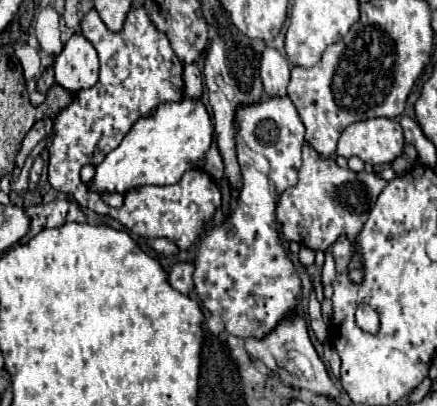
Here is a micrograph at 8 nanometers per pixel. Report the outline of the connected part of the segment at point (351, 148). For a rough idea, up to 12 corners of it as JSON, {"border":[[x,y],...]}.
{"border":[[395,119],[349,125],[337,155],[391,163],[405,147]]}

